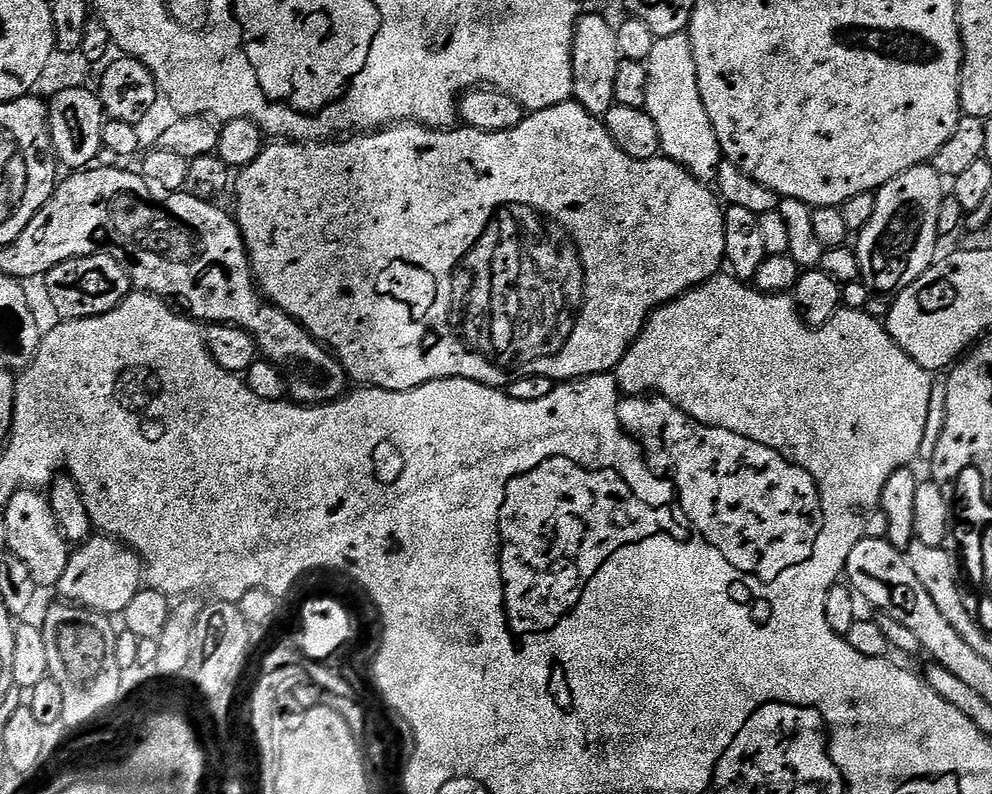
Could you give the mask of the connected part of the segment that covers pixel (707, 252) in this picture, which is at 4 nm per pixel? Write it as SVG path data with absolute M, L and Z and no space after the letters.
M575 102L550 106L541 112L525 115L524 121L518 126L514 126L514 130L502 130L501 132L483 132L467 126L456 126L451 130L427 128L425 124L401 122L373 130L367 134L340 138L335 142L272 142L262 149L258 158L254 158L254 162L250 162L242 169L235 181L234 192L235 188L236 212L234 211L234 219L240 226L240 233L244 235L244 244L248 247L248 255L252 261L252 274L256 277L259 291L275 307L289 312L312 337L329 349L332 355L340 361L340 365L348 371L349 377L353 381L360 380L356 382L364 386L375 386L395 392L417 388L435 380L453 380L453 378L473 380L489 386L507 386L517 376L545 376L554 382L567 382L610 372L618 366L618 362L622 362L628 348L638 338L640 331L644 329L648 317L661 304L668 304L672 300L678 299L683 292L705 284L707 280L711 280L713 276L717 275L726 264L724 258L726 254L726 226L724 225L724 208L719 195L705 181L694 178L682 165L675 164L663 155L658 155L652 160L630 158L630 154L626 154L616 145L614 138L610 138L603 119L599 116L592 116L581 104Z

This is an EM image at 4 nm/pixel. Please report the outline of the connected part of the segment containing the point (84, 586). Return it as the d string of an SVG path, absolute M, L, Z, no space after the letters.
M93 534L69 555L58 592L65 601L116 618L130 606L130 598L140 592L145 580L146 569L140 557L124 541L107 534Z

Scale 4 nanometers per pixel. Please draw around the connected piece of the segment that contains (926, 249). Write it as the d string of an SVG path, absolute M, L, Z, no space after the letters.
M931 163L919 164L886 182L876 192L874 218L858 233L857 244L854 244L856 257L860 259L860 274L869 280L880 292L898 294L906 286L910 286L918 278L922 278L924 271L932 267L937 259L936 240L941 239L938 230L938 214L942 210L942 202L946 198L946 180L940 171L932 167Z

